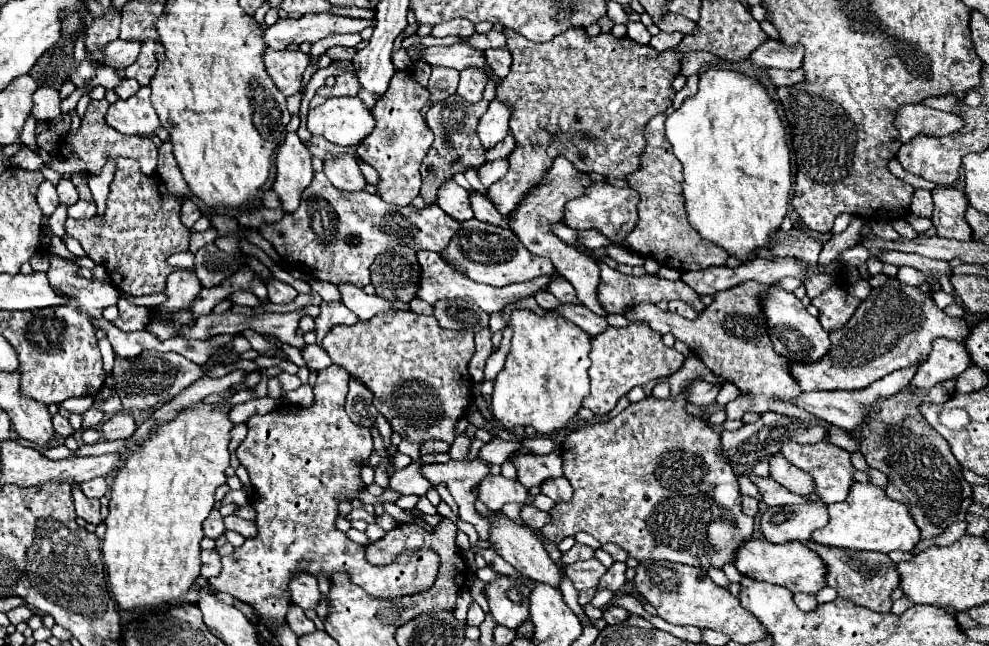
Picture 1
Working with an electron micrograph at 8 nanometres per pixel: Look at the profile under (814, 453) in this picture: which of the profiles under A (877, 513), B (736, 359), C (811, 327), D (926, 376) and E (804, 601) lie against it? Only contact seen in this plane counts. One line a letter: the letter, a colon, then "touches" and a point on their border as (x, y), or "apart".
A: touches (845, 498)
B: touches (839, 446)
C: apart
D: apart
E: apart

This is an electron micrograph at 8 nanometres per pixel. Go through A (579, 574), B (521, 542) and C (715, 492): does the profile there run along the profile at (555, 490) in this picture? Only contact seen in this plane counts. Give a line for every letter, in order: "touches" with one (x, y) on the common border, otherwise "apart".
A: apart
B: apart
C: touches (571, 487)

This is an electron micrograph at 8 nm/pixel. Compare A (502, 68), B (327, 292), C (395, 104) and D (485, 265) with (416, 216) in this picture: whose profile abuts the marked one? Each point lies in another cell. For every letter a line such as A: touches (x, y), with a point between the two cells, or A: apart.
A: apart
B: touches (319, 279)
C: touches (391, 203)
D: touches (450, 239)

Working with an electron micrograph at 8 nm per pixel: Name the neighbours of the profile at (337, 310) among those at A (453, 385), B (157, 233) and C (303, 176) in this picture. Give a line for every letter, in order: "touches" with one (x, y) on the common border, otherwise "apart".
A: touches (333, 327)
B: apart
C: apart

